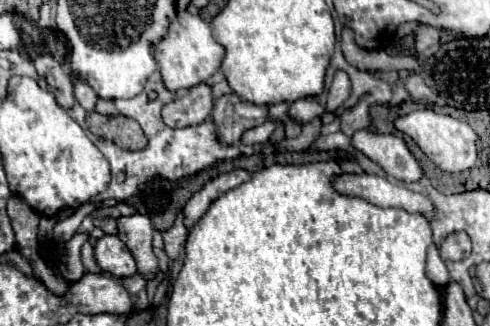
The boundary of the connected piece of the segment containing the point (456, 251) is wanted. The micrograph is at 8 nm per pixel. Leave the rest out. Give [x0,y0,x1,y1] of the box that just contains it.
[440,231,472,261]

